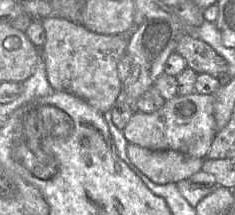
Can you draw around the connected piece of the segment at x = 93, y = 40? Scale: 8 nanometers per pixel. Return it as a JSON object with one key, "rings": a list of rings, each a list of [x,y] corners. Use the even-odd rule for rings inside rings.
{"rings":[[[57,17],[34,20],[41,20],[46,33],[46,42],[40,49],[53,90],[82,99],[101,114],[111,111],[122,92],[117,67],[127,53],[129,34],[100,35]]]}

